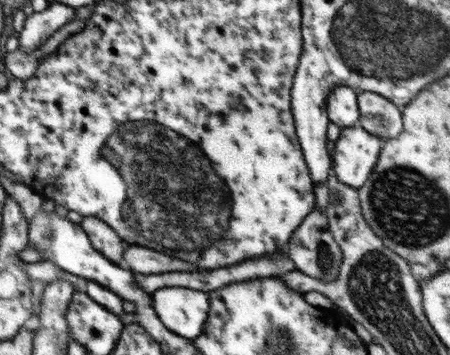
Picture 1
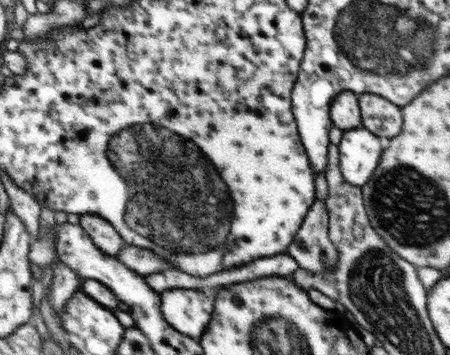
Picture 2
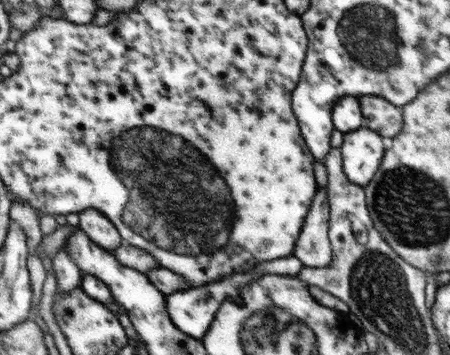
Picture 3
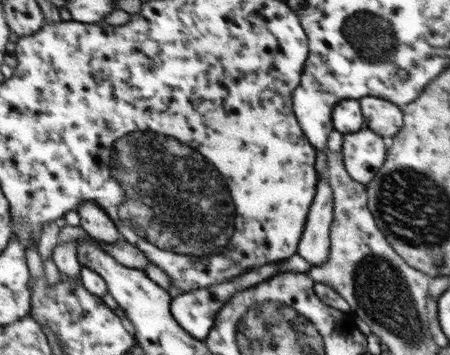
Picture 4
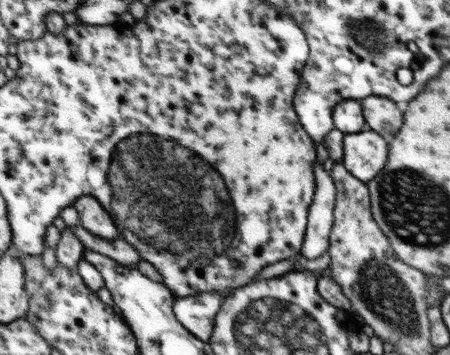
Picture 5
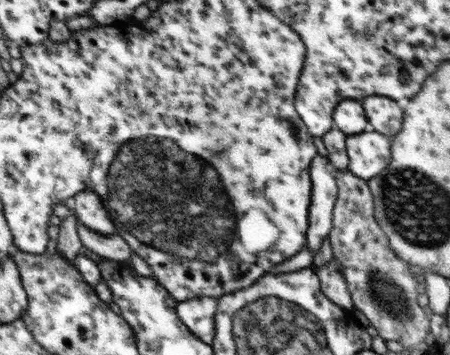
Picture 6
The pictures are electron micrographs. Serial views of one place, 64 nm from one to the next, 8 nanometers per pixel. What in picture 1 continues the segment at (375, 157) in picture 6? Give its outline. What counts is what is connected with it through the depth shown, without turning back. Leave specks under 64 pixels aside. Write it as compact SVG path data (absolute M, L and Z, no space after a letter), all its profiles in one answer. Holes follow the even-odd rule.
M359 124L343 126L333 144L333 174L341 184L359 190L377 166L377 136L369 134Z

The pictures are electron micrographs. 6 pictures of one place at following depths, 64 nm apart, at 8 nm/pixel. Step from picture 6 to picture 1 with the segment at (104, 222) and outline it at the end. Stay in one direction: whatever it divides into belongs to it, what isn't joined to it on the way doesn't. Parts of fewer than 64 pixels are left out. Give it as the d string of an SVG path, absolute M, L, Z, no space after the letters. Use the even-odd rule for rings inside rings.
M83 218L81 226L83 226L87 238L91 240L91 246L97 252L101 252L107 260L117 262L115 266L119 266L123 270L127 268L125 260L121 260L125 254L123 250L127 250L127 244L107 224L103 224L99 218Z

